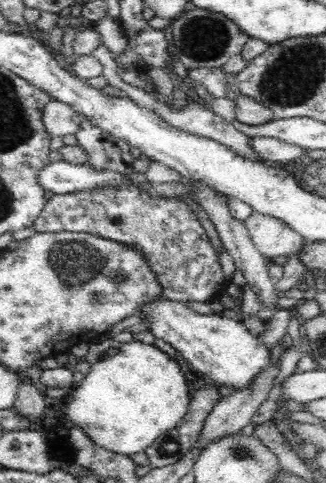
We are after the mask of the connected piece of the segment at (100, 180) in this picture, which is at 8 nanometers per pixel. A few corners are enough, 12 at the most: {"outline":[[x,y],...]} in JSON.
{"outline":[[50,161],[38,174],[44,190],[70,194],[127,181],[113,170]]}

